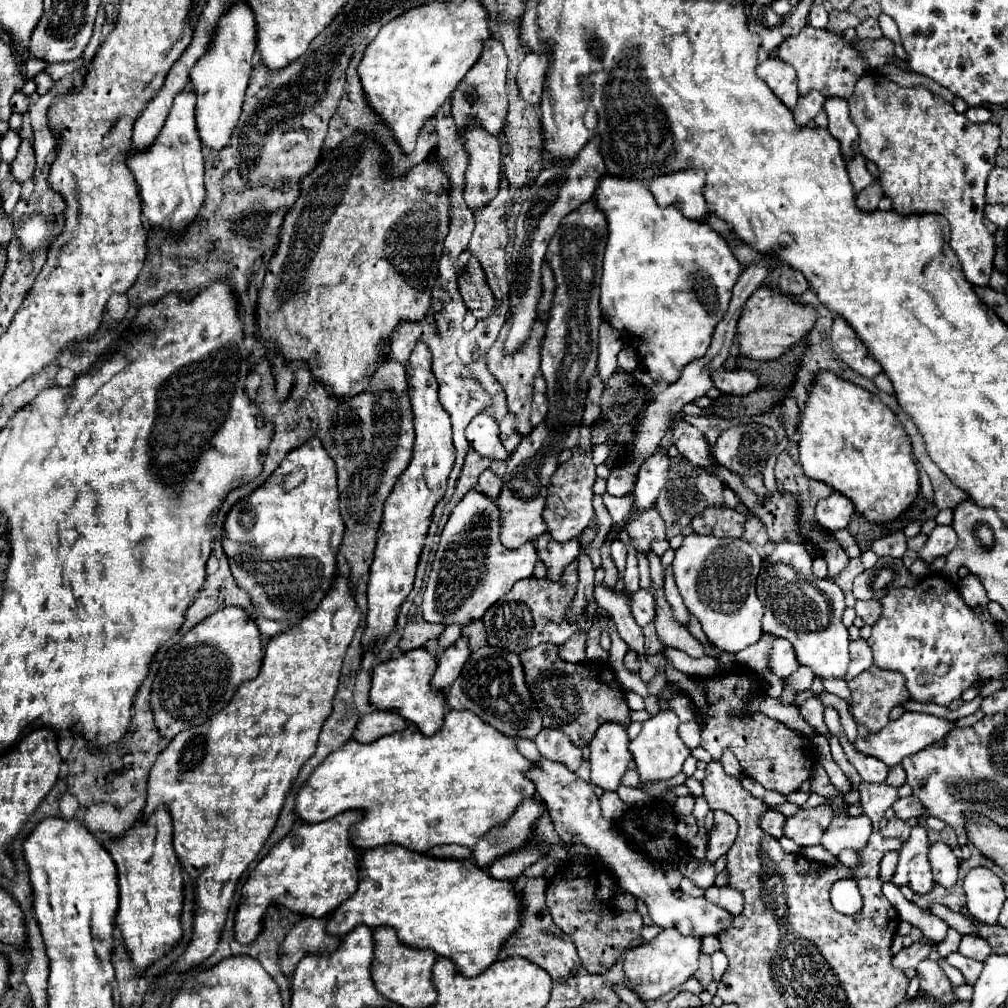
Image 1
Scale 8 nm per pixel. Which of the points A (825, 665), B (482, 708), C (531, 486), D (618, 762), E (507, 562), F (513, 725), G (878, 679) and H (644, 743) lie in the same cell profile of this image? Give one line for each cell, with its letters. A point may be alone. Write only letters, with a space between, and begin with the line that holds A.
A
B F
C
D
E
G
H

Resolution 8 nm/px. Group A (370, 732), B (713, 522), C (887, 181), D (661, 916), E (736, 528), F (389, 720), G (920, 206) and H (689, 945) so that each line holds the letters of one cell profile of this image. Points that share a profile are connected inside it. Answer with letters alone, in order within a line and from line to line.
A F
B E
C G
D
H

